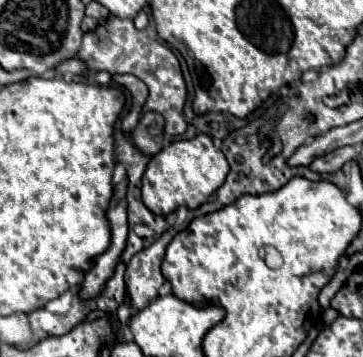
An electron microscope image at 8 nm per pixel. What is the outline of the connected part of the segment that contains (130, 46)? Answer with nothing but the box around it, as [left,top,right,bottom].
[77,16,187,136]

